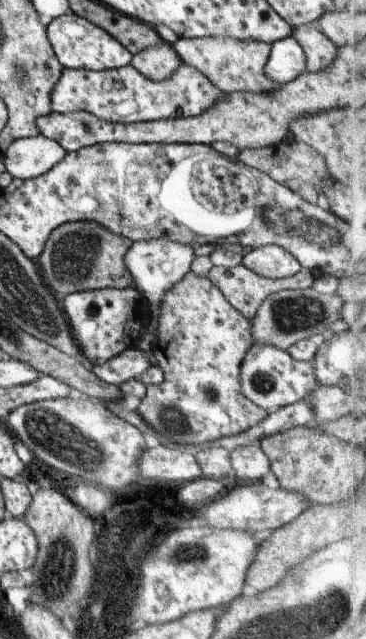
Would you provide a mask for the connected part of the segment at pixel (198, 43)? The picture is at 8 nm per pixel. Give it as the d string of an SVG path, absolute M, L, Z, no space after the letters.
M223 36L202 38L179 38L172 44L183 63L197 68L225 94L242 91L249 94L271 94L281 85L264 74L264 67L270 56L272 44L253 40L236 40Z

